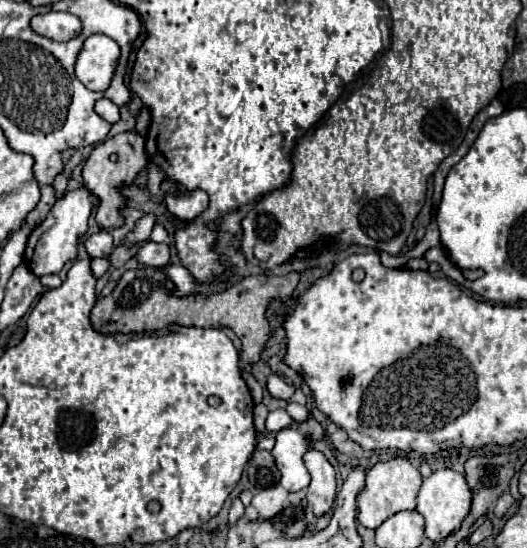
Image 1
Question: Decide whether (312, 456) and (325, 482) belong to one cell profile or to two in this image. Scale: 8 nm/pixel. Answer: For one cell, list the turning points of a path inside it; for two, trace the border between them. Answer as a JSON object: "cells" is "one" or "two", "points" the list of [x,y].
{"cells":"one","points":[[324,482]]}

